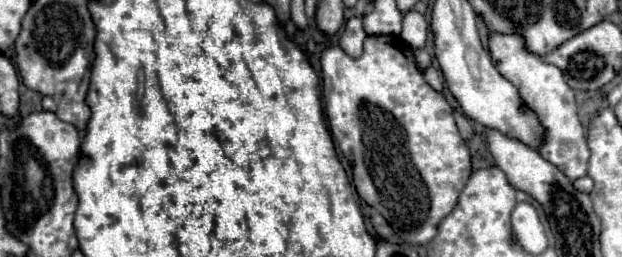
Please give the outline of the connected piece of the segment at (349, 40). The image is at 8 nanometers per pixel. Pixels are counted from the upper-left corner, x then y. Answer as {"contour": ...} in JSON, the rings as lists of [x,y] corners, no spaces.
{"contour":[[[352,17],[341,34],[340,47],[350,57],[360,57],[364,51],[364,39],[366,39],[366,31],[362,29],[362,19]]]}

